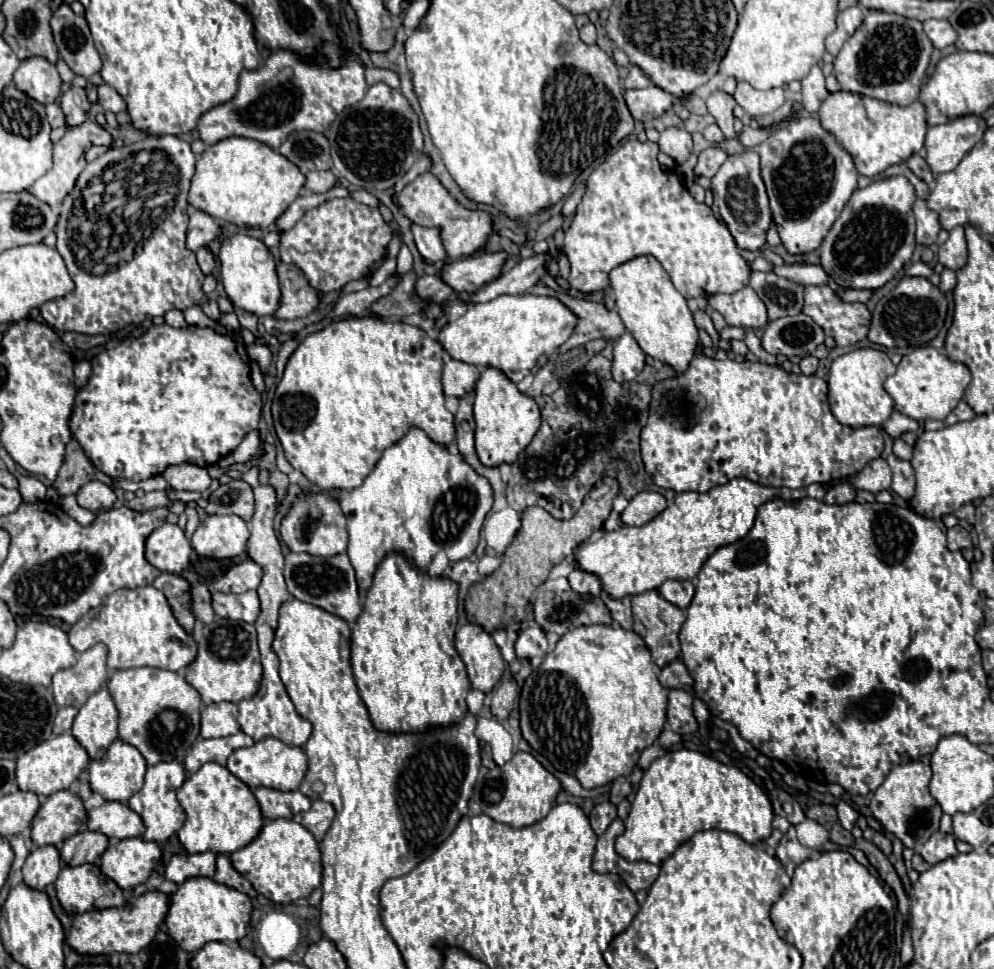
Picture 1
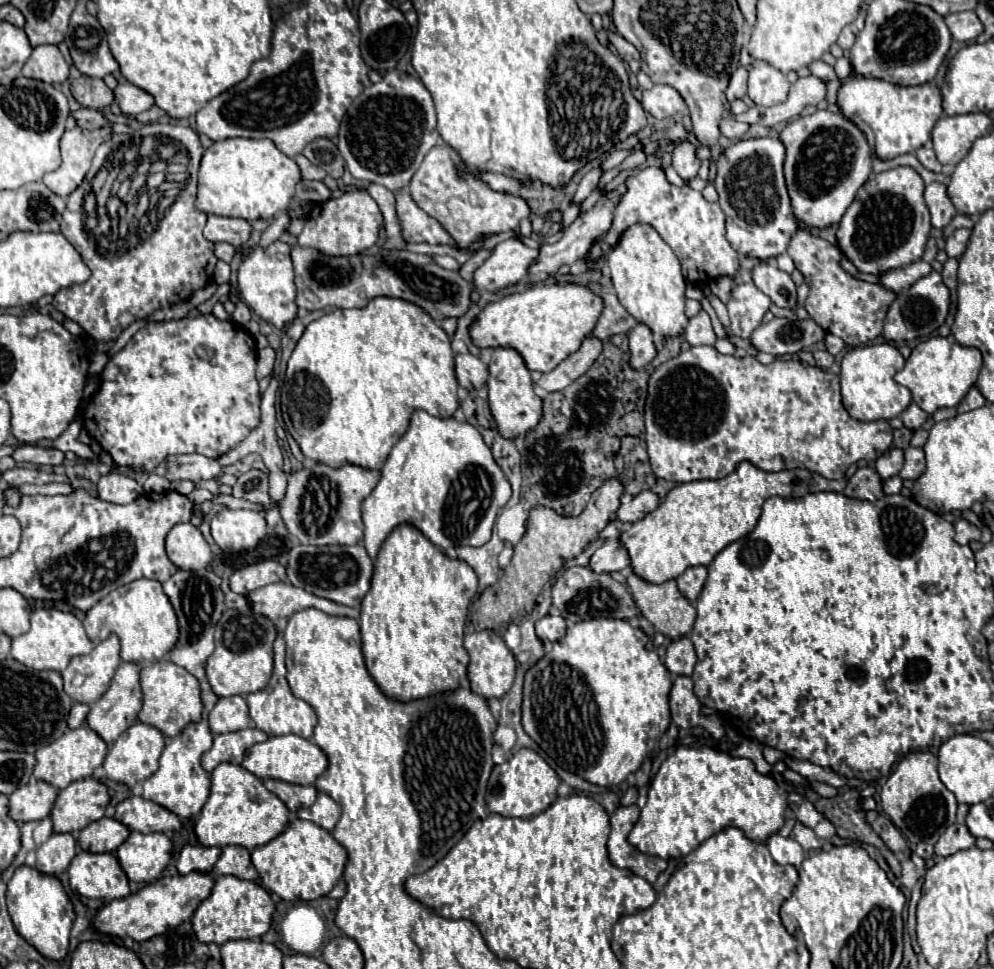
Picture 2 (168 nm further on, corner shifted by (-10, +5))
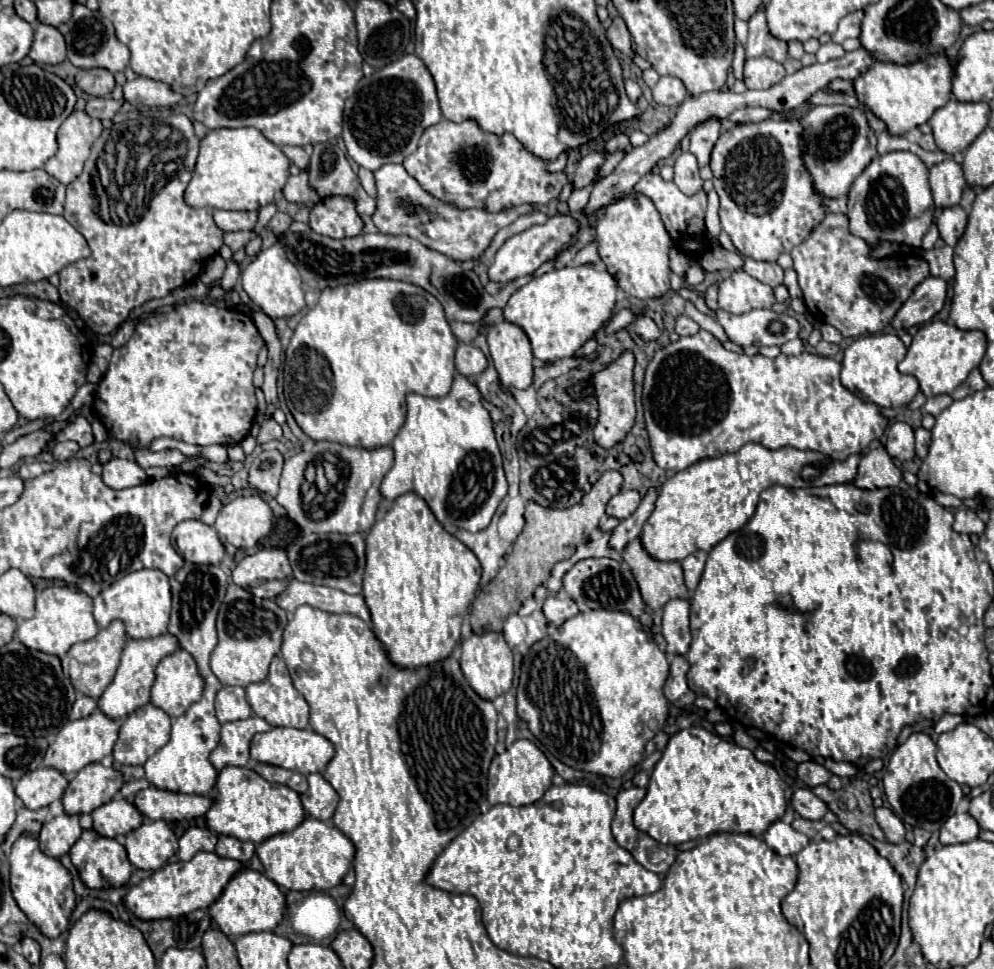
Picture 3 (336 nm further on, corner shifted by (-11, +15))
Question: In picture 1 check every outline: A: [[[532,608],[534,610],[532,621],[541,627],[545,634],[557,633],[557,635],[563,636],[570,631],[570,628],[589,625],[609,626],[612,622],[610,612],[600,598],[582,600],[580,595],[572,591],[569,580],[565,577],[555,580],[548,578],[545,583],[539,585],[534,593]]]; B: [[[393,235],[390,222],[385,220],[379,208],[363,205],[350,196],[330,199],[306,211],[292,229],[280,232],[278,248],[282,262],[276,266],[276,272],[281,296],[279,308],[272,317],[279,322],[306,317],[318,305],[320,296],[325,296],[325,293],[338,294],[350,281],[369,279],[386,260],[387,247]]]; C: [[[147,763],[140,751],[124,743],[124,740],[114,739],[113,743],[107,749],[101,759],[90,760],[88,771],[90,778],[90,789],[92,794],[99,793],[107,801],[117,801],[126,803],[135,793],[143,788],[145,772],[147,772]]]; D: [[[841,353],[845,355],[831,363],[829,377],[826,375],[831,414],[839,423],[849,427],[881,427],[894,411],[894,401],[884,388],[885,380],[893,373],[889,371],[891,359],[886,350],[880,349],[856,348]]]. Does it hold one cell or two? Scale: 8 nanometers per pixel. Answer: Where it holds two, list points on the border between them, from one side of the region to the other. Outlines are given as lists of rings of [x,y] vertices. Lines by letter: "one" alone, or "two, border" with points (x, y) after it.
A: one
B: two, border (282, 262), (294, 264), (320, 295)
C: one
D: one

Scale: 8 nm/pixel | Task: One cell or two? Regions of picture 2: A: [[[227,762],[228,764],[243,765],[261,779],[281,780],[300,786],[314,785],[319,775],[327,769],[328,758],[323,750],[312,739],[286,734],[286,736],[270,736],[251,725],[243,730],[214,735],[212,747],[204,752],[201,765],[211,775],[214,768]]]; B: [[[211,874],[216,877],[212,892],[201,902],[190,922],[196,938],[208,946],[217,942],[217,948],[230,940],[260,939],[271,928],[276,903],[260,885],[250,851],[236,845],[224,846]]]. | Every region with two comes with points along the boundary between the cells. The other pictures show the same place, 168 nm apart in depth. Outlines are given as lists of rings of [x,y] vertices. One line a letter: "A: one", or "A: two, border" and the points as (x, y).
A: two, border (268, 738), (255, 743), (244, 754), (242, 764)
B: two, border (216, 877), (230, 874), (242, 879), (258, 881)

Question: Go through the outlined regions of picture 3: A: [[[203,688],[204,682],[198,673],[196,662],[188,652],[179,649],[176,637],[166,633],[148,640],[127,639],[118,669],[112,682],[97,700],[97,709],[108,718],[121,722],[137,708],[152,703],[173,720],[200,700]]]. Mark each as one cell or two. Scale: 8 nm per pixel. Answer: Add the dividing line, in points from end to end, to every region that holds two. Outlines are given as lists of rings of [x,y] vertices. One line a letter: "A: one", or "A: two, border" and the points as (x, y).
A: two, border (178, 649), (168, 653), (153, 669), (154, 678), (150, 688), (150, 702)

